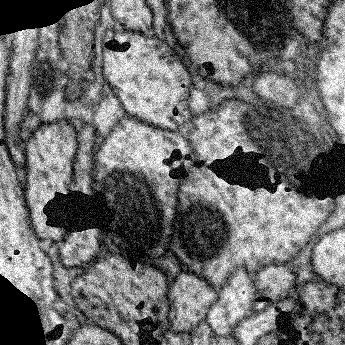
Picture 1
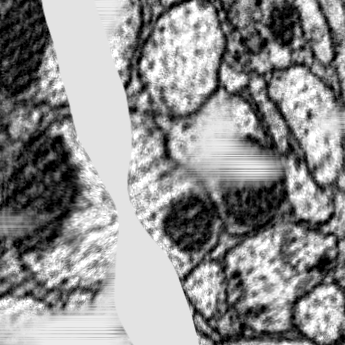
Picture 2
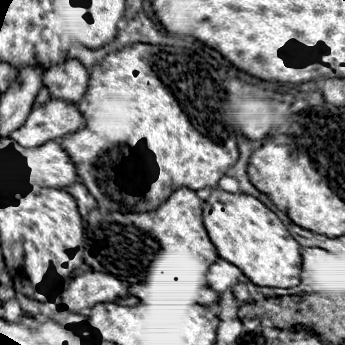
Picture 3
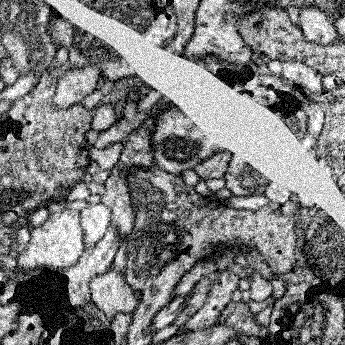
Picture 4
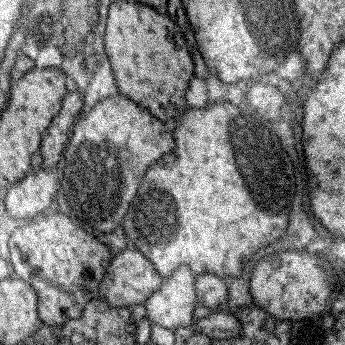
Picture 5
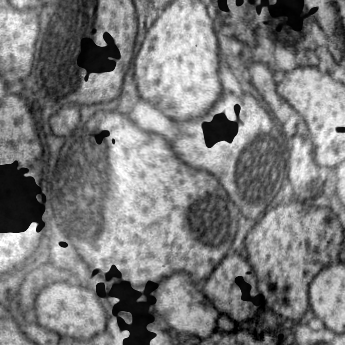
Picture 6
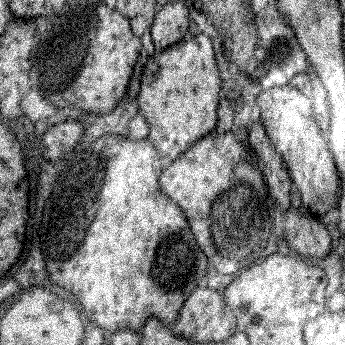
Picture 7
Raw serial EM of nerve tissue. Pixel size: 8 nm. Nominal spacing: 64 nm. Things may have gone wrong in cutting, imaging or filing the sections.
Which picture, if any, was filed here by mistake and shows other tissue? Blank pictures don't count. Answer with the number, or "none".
4

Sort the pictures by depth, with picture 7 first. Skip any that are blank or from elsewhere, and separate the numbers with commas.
7, 5, 1, 3, 2, 6

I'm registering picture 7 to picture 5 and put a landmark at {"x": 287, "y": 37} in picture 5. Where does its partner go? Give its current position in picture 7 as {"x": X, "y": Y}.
{"x": 43, "y": 81}

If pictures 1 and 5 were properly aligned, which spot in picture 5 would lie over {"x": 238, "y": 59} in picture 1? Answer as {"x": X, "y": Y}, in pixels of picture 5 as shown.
{"x": 242, "y": 63}

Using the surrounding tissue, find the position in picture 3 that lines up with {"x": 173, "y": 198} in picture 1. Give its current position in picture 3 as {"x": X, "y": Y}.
{"x": 145, "y": 214}

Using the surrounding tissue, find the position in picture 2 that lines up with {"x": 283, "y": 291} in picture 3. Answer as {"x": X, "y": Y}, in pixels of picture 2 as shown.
{"x": 220, "y": 11}

